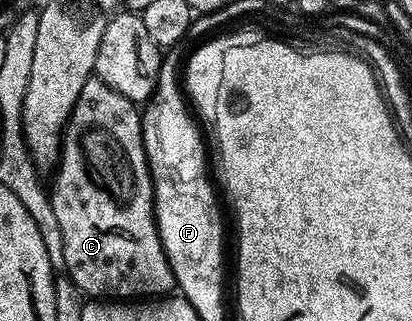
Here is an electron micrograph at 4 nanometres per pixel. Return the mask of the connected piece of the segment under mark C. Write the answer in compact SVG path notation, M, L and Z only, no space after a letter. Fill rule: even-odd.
M91 78L86 82L65 125L61 160L51 179L53 188L51 184L48 189L49 201L59 221L59 230L63 230L64 271L86 297L104 298L109 302L137 302L142 298L164 298L174 291L173 271L157 233L153 178L145 157L138 105L99 79Z

